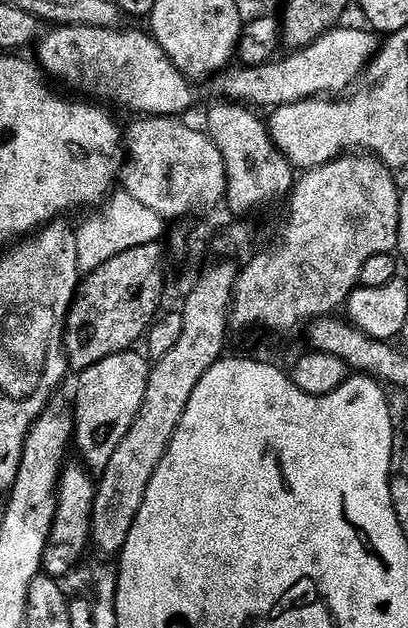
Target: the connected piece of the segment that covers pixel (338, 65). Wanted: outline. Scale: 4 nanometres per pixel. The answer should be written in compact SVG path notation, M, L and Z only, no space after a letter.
M345 26L334 27L311 45L289 53L286 59L278 57L273 62L258 67L233 65L212 76L211 84L213 83L213 91L217 94L216 98L252 105L257 109L272 109L304 99L344 96L362 78L371 56L379 47L378 36L372 30L360 31L357 27Z

